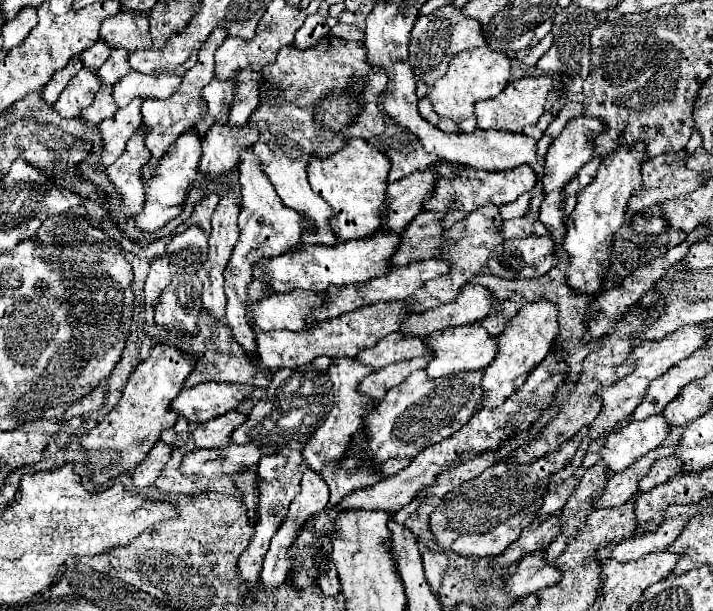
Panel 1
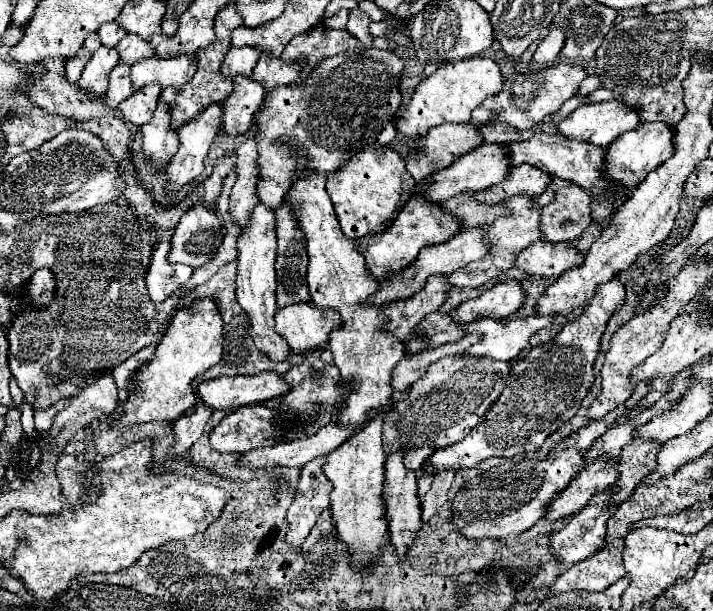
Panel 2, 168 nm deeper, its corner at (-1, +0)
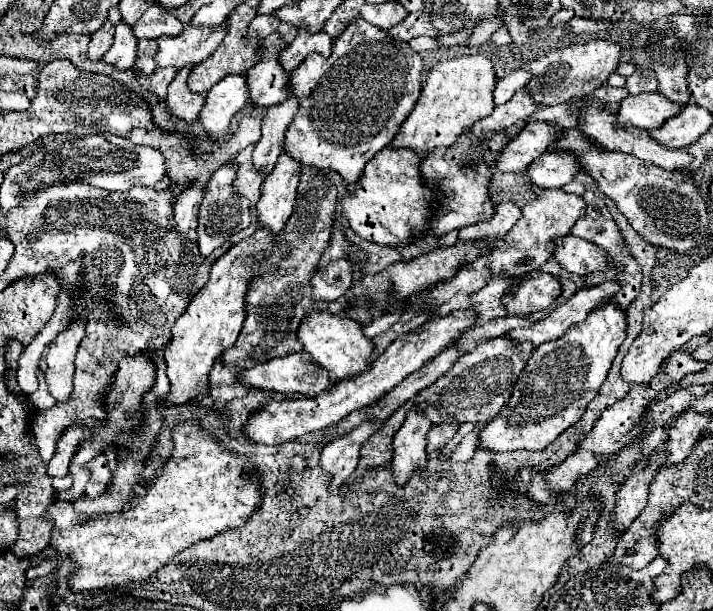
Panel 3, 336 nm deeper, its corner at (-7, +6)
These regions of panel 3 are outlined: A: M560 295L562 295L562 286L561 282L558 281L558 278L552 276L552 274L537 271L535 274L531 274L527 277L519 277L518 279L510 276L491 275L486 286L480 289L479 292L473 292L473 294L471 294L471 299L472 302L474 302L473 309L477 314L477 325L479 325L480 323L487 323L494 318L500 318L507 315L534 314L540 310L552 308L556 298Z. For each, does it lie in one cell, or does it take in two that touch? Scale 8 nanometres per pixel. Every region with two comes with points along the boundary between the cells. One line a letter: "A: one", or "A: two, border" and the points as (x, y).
A: two, border (516, 279), (512, 289), (501, 299), (507, 314)

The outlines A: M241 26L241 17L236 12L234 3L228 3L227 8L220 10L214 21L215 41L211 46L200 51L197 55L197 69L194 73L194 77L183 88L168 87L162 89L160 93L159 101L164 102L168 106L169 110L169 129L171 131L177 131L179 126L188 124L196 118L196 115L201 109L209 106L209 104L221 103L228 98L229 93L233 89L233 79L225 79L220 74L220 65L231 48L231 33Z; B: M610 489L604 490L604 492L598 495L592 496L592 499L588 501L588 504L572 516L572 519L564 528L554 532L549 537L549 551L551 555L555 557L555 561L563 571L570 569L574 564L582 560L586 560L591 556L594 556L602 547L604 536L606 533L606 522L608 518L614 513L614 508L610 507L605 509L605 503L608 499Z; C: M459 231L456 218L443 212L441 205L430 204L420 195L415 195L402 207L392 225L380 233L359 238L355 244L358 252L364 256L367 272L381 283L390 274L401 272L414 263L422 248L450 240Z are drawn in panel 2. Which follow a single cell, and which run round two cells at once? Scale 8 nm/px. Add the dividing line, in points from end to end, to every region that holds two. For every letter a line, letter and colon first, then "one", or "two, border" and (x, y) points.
A: one
B: one
C: one

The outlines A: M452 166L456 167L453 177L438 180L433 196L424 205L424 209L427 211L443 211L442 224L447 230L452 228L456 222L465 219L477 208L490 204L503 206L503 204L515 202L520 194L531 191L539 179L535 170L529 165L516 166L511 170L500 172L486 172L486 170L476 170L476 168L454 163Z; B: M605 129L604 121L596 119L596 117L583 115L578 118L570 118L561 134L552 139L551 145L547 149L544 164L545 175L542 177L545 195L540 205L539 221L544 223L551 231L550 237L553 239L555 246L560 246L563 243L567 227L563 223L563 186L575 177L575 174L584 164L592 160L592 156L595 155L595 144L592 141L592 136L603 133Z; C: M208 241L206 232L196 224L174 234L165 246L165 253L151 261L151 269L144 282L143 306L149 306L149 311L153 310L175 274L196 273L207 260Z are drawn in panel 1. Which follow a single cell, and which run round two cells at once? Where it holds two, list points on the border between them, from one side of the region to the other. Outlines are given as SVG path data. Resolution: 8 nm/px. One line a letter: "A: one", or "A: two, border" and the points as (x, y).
A: one
B: one
C: one

